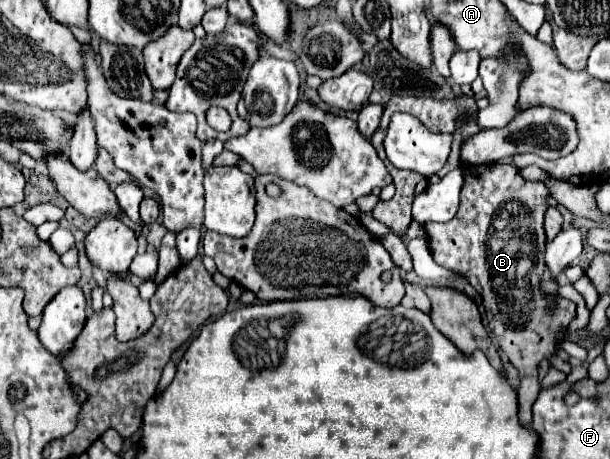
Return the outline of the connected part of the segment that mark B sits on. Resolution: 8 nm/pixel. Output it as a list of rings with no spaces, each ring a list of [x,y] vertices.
[[[489,163],[489,165],[463,165],[463,189],[457,215],[447,223],[425,223],[423,229],[429,237],[431,253],[435,263],[449,271],[457,271],[469,279],[469,283],[479,291],[485,305],[485,315],[491,327],[493,337],[511,363],[519,369],[519,421],[523,425],[531,423],[531,407],[539,395],[537,365],[541,359],[549,357],[553,351],[553,341],[559,333],[565,333],[565,327],[575,317],[575,303],[555,295],[555,305],[549,307],[549,295],[541,291],[541,275],[547,269],[545,265],[545,229],[543,217],[547,211],[547,187],[541,181],[523,179],[515,165],[507,163]]]

